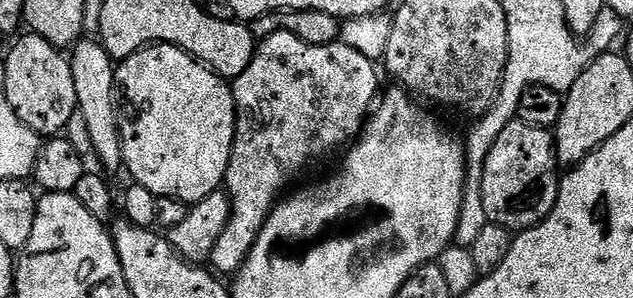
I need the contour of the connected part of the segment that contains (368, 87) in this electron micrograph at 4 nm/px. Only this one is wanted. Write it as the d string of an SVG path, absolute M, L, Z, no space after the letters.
M279 32L257 43L250 66L246 66L246 70L242 70L242 74L230 84L236 103L236 137L223 187L232 202L232 213L226 222L226 230L222 230L222 238L214 242L210 264L217 273L235 274L240 271L254 242L258 242L262 226L266 226L278 201L293 187L291 184L307 164L314 163L319 156L335 148L351 145L364 131L364 125L368 123L382 92L376 68L373 61L343 42L310 46L294 34Z

